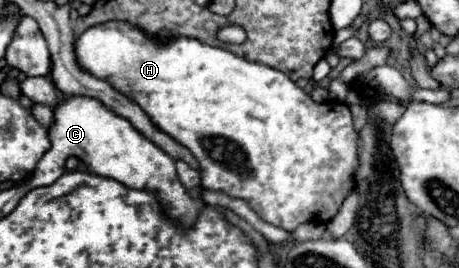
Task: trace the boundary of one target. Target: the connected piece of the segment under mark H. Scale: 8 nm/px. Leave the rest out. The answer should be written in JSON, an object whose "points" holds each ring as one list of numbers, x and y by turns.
{"points":[[109,20,105,24,97,24,87,28,83,34,79,34,75,38,75,60,77,64,89,72,91,76,99,78,99,80,107,80,117,92,125,94,127,98,131,98,135,104,139,104,143,108,143,112,151,118,151,122,165,134,173,136,179,144,183,144,185,148,189,148,193,152,193,156,199,160,201,164,201,186,211,188,211,190,221,190,227,192,233,198,243,198,251,204,251,208,269,224,279,226,287,232,293,232,297,228,297,224,303,222,329,222,341,208,341,202,345,196,349,196,351,192,355,192,355,168,357,168,357,152,359,152,359,136,357,130,353,128,353,120,351,120,351,112,347,108,347,104,339,104,339,102,323,102,317,104,311,100,309,94,305,94,287,74,269,68,265,64,257,64,257,62,249,62,241,56,235,56,229,50,223,48,215,48,215,46,207,46,201,44,195,38,185,38,185,36,177,36,177,38,169,38,169,40,161,40,155,36,149,36,145,30,137,28,135,24,123,22,123,20]]}

